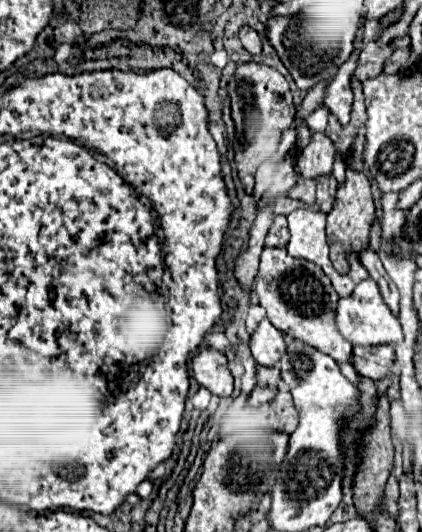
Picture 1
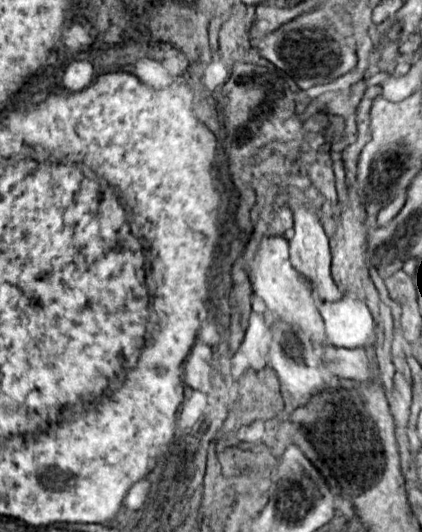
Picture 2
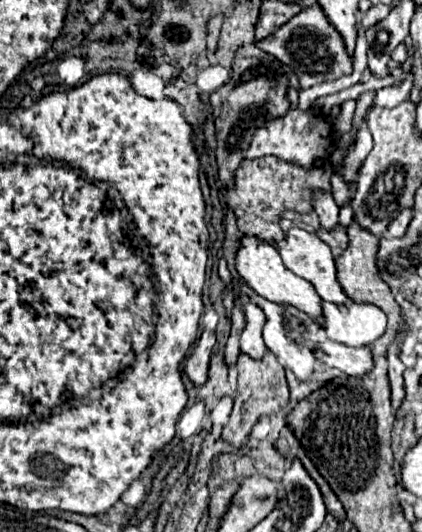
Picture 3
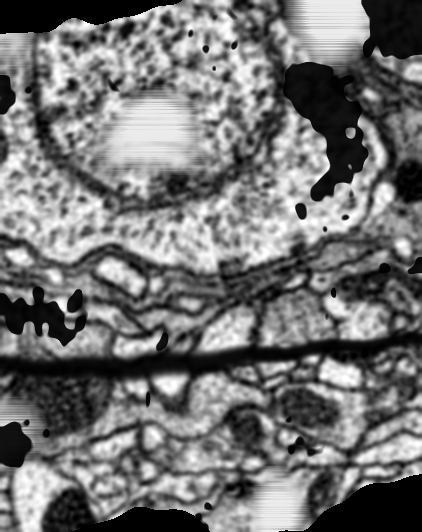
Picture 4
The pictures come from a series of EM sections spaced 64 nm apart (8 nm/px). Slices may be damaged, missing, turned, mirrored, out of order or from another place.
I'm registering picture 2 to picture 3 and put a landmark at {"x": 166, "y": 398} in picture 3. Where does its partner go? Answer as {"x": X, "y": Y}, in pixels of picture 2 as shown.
{"x": 159, "y": 399}

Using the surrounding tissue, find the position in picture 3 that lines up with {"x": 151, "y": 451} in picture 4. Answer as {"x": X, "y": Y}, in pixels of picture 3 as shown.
{"x": 410, "y": 356}

